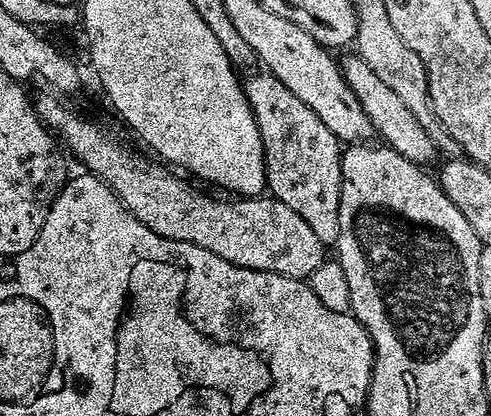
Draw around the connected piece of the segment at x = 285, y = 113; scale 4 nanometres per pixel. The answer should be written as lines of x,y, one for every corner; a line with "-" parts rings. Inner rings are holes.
258,72
251,78
246,78
245,88
247,102
251,104
255,122
261,131
263,158
267,168
267,189
270,196
285,203
285,207
290,207
292,211
297,211
297,215
301,215
301,219
305,219
305,223
313,227
317,239
321,239
325,247
338,246
341,231
339,204
341,203
341,175
343,174
341,143
335,138
333,131
329,131
329,127
325,127
325,123
321,123
321,119
317,119
317,115
313,115
313,111
305,107
305,103
301,103
301,99
297,99
293,91
289,91
289,87
285,87
285,83
278,81
272,73

